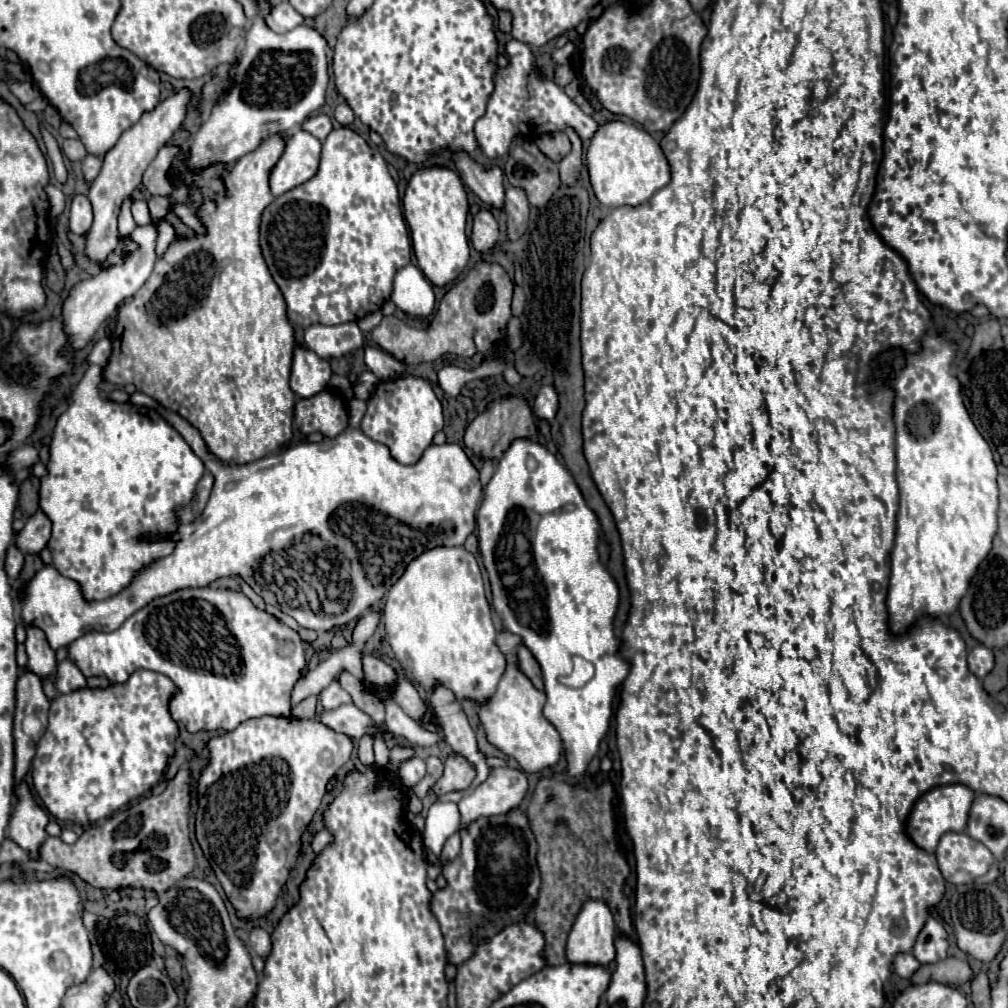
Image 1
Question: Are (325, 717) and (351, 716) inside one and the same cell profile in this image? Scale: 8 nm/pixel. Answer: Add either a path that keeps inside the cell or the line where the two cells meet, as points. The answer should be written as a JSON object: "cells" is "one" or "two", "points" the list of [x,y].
{"cells":"one","points":[[338,717]]}

